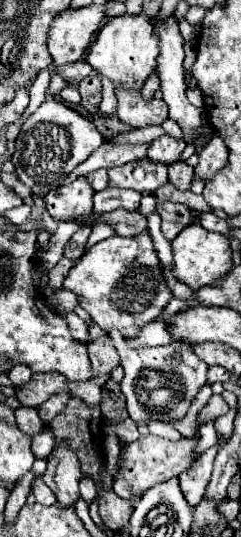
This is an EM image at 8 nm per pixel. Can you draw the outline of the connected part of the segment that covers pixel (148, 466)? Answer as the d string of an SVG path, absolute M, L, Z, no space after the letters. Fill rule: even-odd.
M142 436L136 442L128 444L124 454L120 456L118 464L118 474L116 478L124 478L132 484L134 496L142 496L150 486L156 486L160 482L166 482L180 472L188 470L192 462L198 458L198 454L192 454L198 438L180 438L178 442L170 442L164 438L154 438L154 436Z

